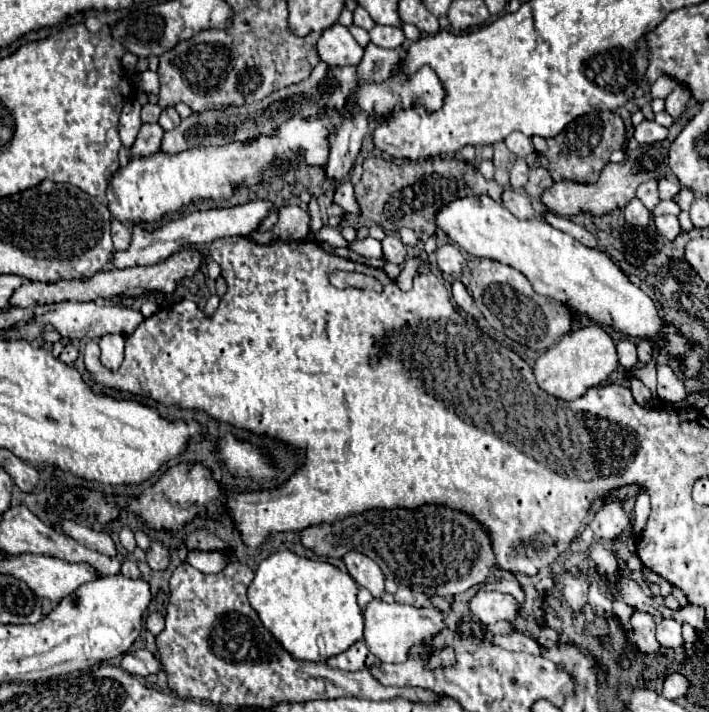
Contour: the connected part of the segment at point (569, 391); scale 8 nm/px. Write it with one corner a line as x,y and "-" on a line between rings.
587,325
563,335
559,343
555,343
535,361
537,385
565,401
573,401
581,397
589,387
601,385
615,369
617,369
615,343
609,337
609,333
599,325

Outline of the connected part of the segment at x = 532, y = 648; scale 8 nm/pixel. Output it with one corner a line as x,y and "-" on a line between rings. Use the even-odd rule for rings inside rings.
513,633
513,635
507,635
507,637
493,637
491,639
493,645
501,645
509,651
523,651
523,653
531,653
531,655
541,655
543,653
543,647
527,637
527,635
521,635
521,633

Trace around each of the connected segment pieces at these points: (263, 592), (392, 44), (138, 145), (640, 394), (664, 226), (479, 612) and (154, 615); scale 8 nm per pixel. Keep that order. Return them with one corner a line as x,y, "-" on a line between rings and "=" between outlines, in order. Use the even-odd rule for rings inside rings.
277,551
277,553
269,555
267,559
263,559
263,561
259,563
259,569
257,569
257,573
255,573
255,579
253,579
251,585
249,585
249,603
251,603
253,609
261,615
261,621
265,623
265,627
269,627
269,631
273,631
273,637
275,637
295,659
327,661
329,657
347,651
353,643
357,643
359,639
363,639
363,611
361,611
361,607
357,605
357,593
359,593
357,581
355,581
349,573
343,573
341,569
337,569
335,565
325,563
325,561
313,561
313,559
307,559
307,557
301,557
301,555
293,553
293,551
=
375,25
371,31
371,41
379,47
389,47
389,49
399,49
405,41
403,29
401,27
387,27
387,25
=
143,123
133,147
131,147
131,157
151,157
153,153
159,151
163,137
163,129
157,123
=
629,379
629,389
637,403
647,403
647,399
651,397
651,391
639,379
=
657,215
657,217
653,217
653,221
655,221
657,231
669,241
673,241
681,233
681,227
679,227
679,221
675,215
=
479,591
471,601
471,615
481,623
497,623
497,621
511,621
519,615
521,603
507,593
499,591
=
151,611
149,617
147,617
147,629
149,629
153,635
157,635
157,633
163,631
163,627
165,627
163,613
161,613
161,611

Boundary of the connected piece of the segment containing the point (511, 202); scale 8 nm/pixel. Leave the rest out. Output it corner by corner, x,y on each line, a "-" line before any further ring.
507,187
507,189
503,191
501,201
503,201
505,209
509,209
509,211
511,211
513,215
517,215
519,219
531,219
531,217
535,217
535,211
533,211
533,207
531,207
529,197
523,195
523,193
519,193
519,191
515,191
515,189
511,189
511,187

